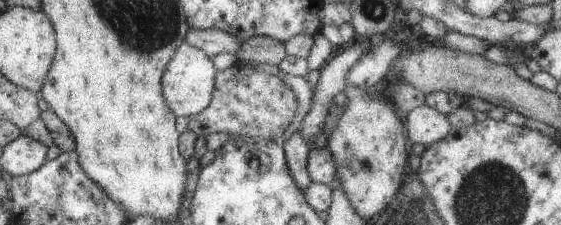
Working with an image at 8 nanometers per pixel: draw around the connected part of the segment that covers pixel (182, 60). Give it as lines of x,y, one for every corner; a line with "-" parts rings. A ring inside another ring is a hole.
183,40
165,67
161,80
163,97
176,117
191,117
209,107
215,91
217,72
213,59
207,53

